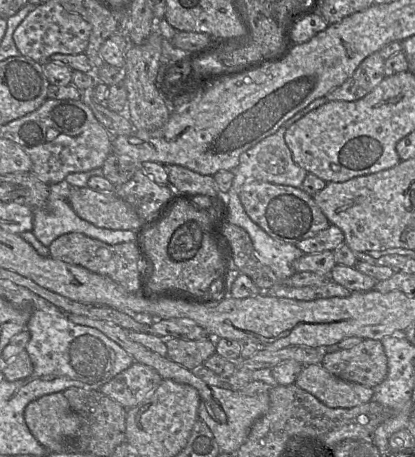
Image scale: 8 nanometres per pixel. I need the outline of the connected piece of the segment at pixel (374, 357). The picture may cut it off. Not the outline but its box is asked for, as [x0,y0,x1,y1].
[321,339,388,388]

